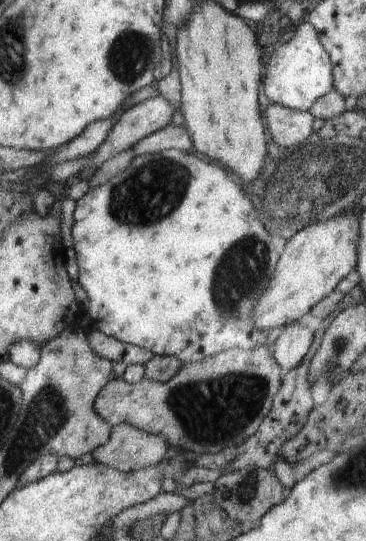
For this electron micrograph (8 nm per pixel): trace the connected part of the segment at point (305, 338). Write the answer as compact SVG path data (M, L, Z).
M299 321L288 324L288 327L271 347L273 357L284 370L295 369L310 350L313 331L308 325Z

